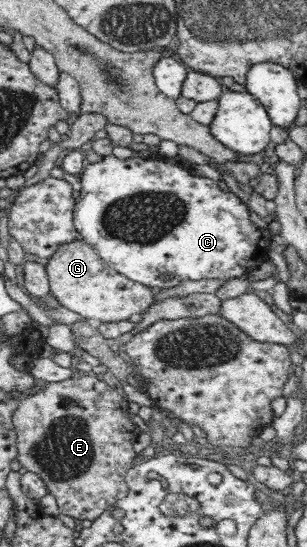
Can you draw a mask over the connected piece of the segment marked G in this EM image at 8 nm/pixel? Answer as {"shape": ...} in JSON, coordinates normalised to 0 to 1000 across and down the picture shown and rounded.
{"shape":[[[274,439],[195,450],[147,488],[160,527],[202,559],[257,572],[300,590],[378,590],[469,572],[505,550],[495,527],[446,519],[378,497],[329,475],[313,457]]]}

